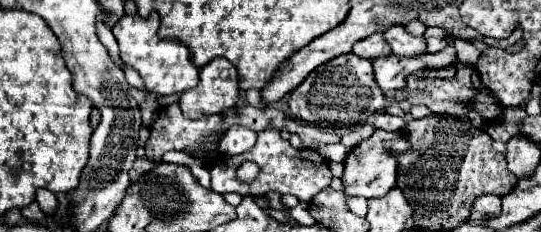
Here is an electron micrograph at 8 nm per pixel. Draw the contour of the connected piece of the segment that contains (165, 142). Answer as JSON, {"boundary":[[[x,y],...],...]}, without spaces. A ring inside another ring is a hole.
{"boundary":[[[168,105],[160,109],[158,119],[150,127],[150,137],[144,147],[144,153],[150,161],[160,161],[168,151],[200,151],[202,143],[218,131],[224,123],[224,115],[210,115],[208,119],[190,121],[182,115],[178,105]]]}

